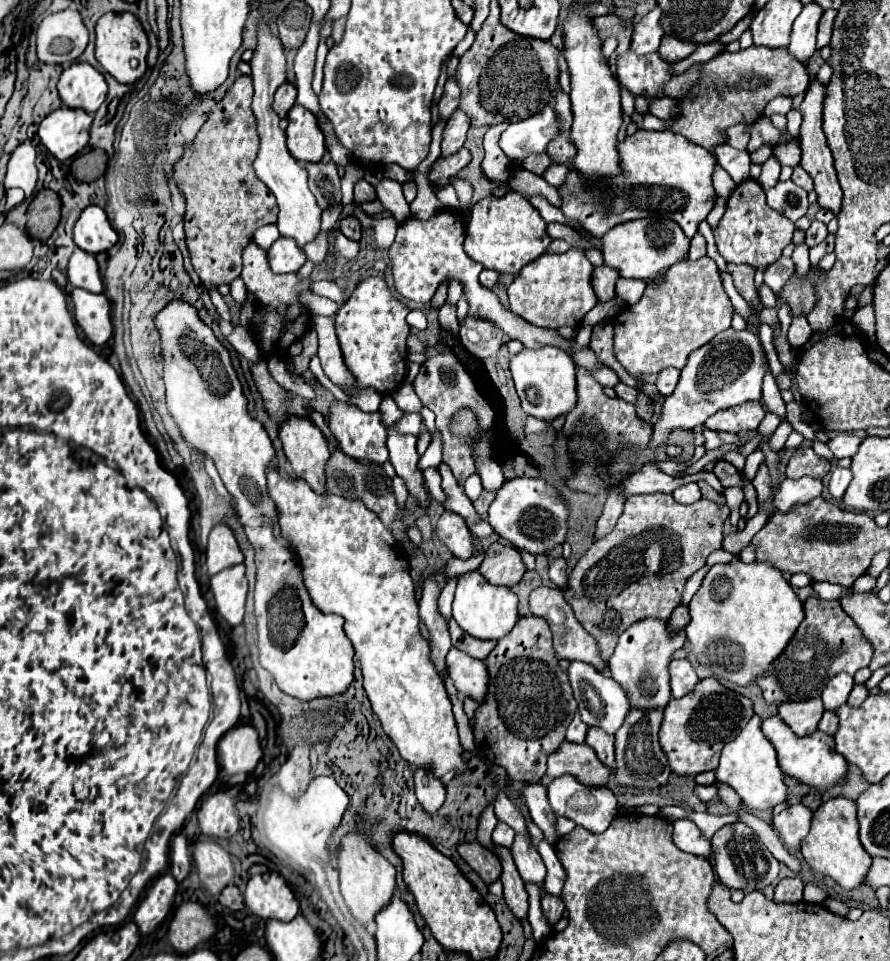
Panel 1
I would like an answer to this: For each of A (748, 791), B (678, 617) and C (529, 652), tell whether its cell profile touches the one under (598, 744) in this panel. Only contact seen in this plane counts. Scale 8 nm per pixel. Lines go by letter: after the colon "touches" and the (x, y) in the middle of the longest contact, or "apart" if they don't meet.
A: apart
B: apart
C: apart

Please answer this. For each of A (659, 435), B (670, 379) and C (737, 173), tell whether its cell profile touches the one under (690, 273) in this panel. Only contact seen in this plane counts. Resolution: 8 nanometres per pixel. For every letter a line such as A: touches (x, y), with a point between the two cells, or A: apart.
A: touches (703, 345)
B: touches (668, 367)
C: apart

